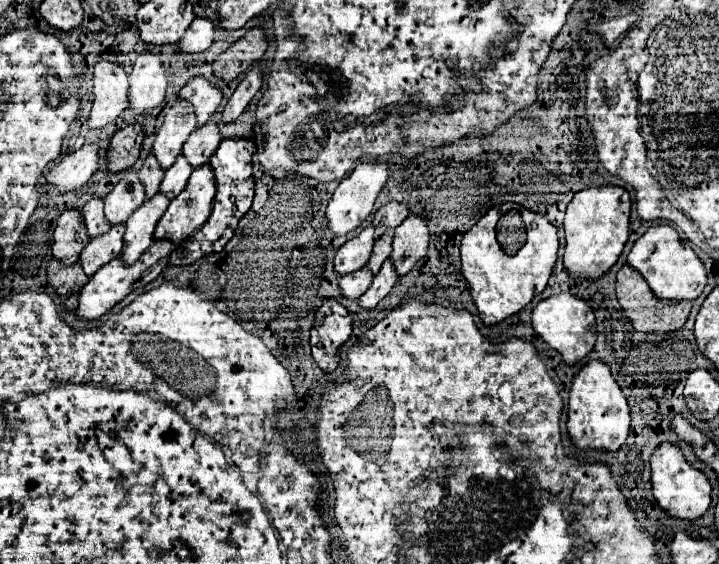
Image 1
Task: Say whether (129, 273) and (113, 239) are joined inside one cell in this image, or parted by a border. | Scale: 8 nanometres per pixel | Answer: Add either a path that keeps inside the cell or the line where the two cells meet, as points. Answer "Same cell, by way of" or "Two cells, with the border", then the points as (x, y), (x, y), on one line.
Two cells, with the border (90, 277), (92, 277), (99, 269), (102, 269), (106, 264), (108, 264), (110, 260), (113, 260), (114, 258), (121, 256)

